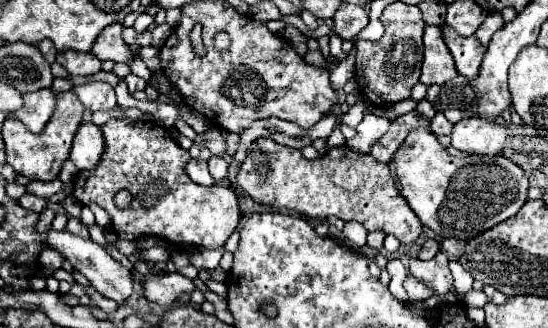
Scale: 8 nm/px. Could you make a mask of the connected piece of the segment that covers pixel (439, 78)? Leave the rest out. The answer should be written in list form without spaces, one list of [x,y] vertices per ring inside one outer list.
[[[426,26],[424,30],[424,64],[420,82],[426,86],[446,84],[458,76],[454,58],[444,44],[440,26]]]

